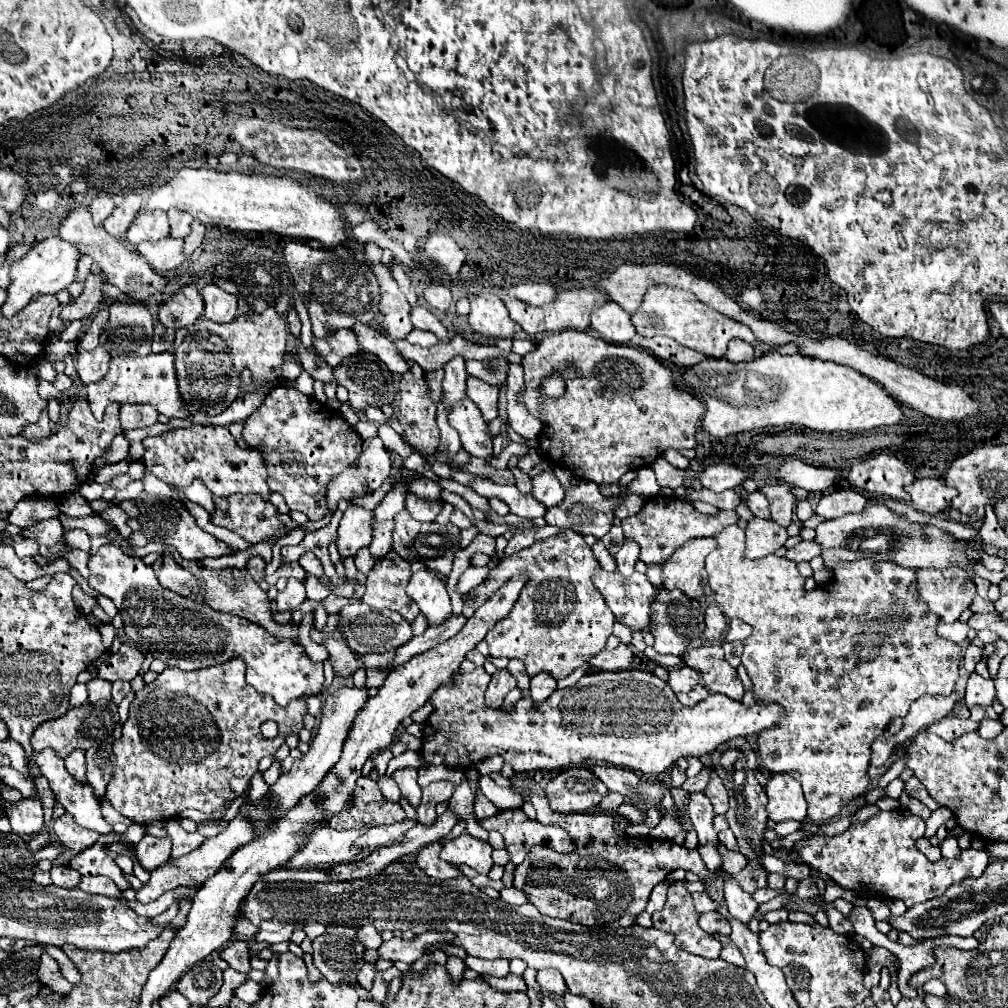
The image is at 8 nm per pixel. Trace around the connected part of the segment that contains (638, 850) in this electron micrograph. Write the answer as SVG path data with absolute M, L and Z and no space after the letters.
M533 794L531 796L531 802L537 810L537 820L543 822L543 824L557 824L561 828L565 828L575 844L577 844L577 850L575 852L569 852L569 854L559 854L559 852L529 852L527 858L515 868L515 880L513 880L513 886L517 890L521 890L527 900L545 916L551 916L551 918L563 918L563 920L569 920L569 922L581 922L583 926L609 926L609 928L619 928L619 926L631 926L635 924L635 916L639 912L645 910L647 906L647 900L649 900L649 894L653 890L653 886L661 880L665 880L669 876L671 870L675 868L683 868L683 870L691 870L695 872L701 880L707 878L707 880L717 880L717 878L735 878L739 882L739 886L747 892L755 892L757 888L765 888L765 876L767 876L767 870L755 862L747 862L747 866L737 872L735 876L727 874L725 870L709 870L701 858L701 854L697 850L687 850L683 846L677 846L673 844L671 840L657 840L657 838L651 838L651 836L645 836L645 838L631 838L631 836L615 836L613 834L613 816L607 814L607 812L595 812L595 814L589 814L589 812L575 812L575 814L567 814L567 816L555 816L555 812L551 812L549 804L547 804L547 798L545 796L539 796L539 794Z

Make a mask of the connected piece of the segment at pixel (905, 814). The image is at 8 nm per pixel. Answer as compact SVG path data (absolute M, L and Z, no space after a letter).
M905 808L875 814L865 826L853 824L833 838L803 838L793 850L807 866L825 872L841 888L853 890L859 896L875 896L883 900L903 900L909 906L941 896L951 884L963 878L979 878L987 868L991 856L987 850L967 848L957 858L941 858L931 862L917 850L915 840L925 832L925 820Z

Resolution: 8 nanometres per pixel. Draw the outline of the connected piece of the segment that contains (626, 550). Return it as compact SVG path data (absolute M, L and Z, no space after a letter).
M625 540L621 550L615 554L617 560L617 570L623 576L631 576L635 572L635 562L639 558L639 544L635 544L635 540Z

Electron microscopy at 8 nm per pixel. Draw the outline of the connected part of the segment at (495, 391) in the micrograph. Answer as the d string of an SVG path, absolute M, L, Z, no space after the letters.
M469 376L469 380L467 380L467 396L477 404L477 408L483 412L483 418L485 418L487 422L491 422L491 420L497 416L499 388L501 388L501 386L487 384L487 382L477 380L477 378L473 378L473 376Z

